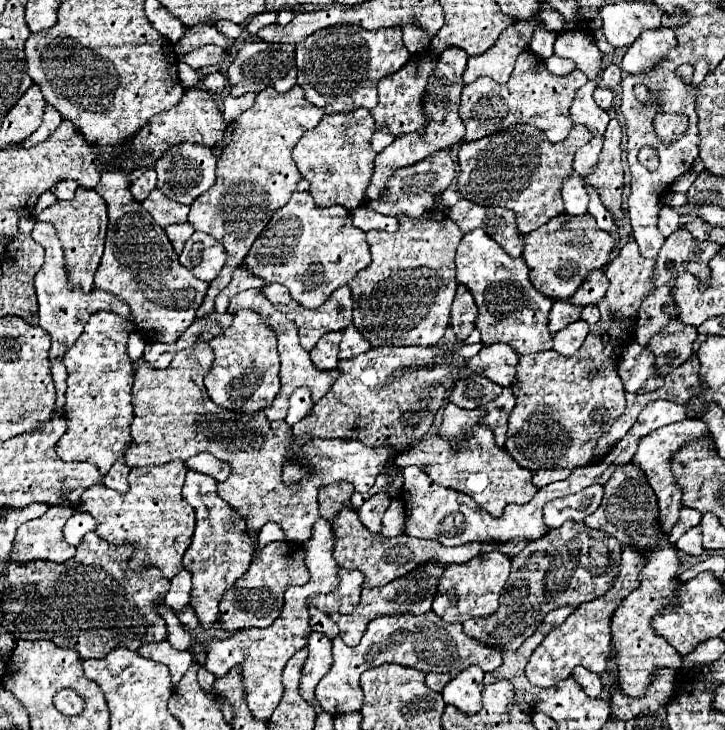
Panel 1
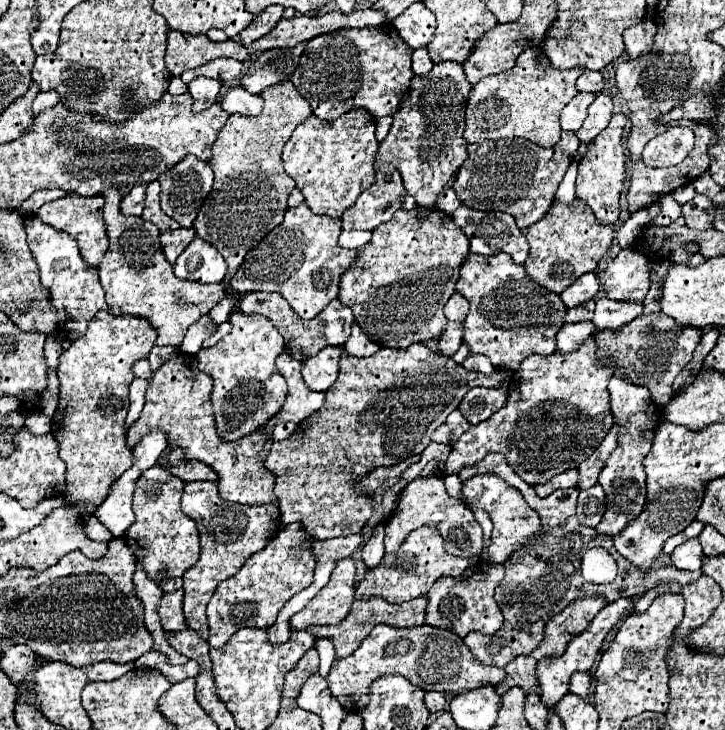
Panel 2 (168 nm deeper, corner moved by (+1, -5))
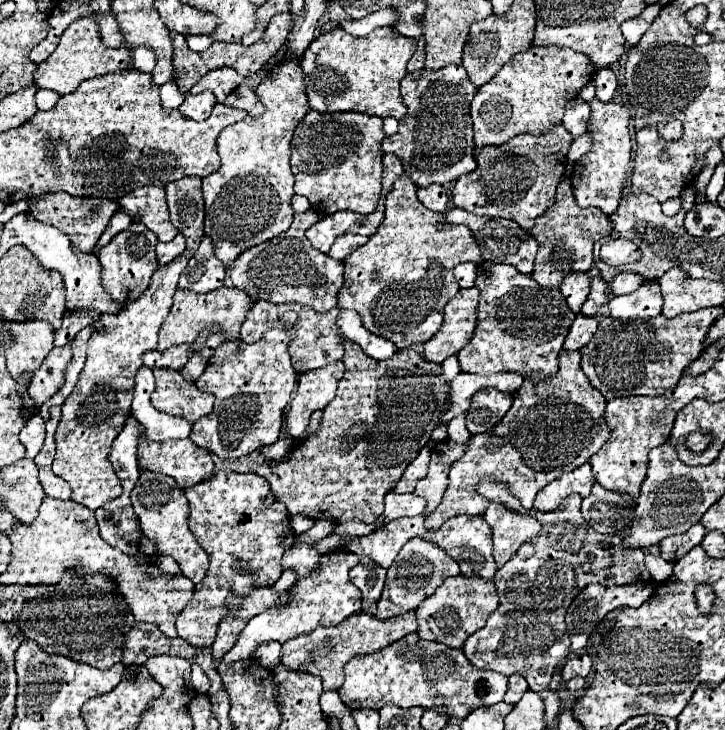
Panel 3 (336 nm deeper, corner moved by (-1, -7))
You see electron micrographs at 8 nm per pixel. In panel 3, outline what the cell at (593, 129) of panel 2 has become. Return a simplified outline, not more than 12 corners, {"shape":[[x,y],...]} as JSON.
{"shape":[[592,132],[574,138],[568,160],[576,162],[592,146]]}

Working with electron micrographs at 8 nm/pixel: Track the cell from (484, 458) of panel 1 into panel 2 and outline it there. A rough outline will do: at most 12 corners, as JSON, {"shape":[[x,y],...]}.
{"shape":[[496,476],[464,496],[494,524],[482,558],[502,564],[540,532],[538,514]]}

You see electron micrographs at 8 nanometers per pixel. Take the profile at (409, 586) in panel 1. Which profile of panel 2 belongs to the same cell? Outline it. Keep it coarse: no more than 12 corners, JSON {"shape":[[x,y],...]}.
{"shape":[[426,596],[406,604],[354,600],[334,626],[306,628],[350,656],[376,624],[424,624]]}

